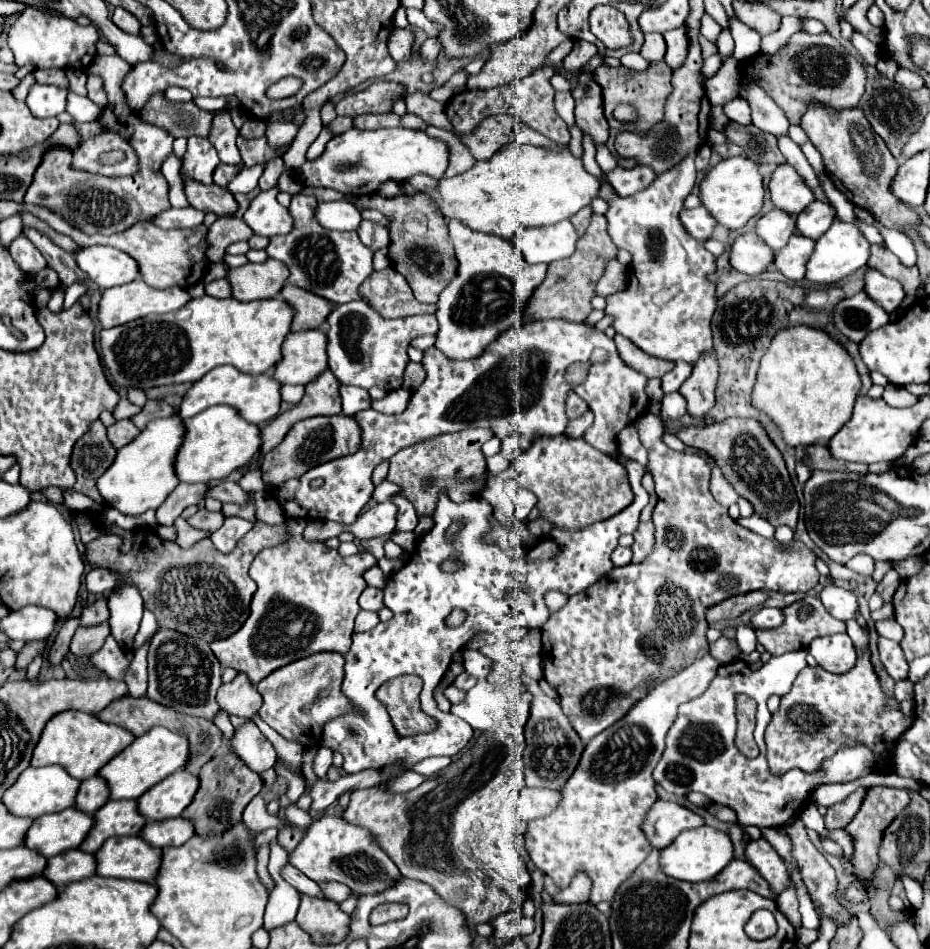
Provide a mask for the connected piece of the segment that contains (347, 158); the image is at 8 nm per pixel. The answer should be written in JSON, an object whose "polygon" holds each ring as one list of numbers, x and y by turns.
{"polygon":[[350,129,336,135,326,143,324,153,318,161,306,161,296,173,304,185,330,187,344,195,370,195,378,187,394,179,398,183,406,181,414,173,426,173,440,179,448,167,448,147,428,137,424,131,414,129]]}

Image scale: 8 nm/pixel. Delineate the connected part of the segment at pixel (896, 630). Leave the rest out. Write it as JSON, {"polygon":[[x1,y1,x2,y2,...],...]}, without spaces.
{"polygon":[[894,617,876,621,876,631,878,631,878,635,888,637,888,639,892,639,892,641,900,641,902,635,904,635,902,629,900,629,900,625,894,621]]}

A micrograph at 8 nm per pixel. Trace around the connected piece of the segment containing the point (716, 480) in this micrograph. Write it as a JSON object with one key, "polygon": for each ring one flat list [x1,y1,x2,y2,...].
{"polygon":[[712,469,712,477,710,477,710,493,714,495,714,499,722,505,722,507,730,507,738,501,736,491,732,489,732,485,728,485,728,481,724,481,720,469]]}

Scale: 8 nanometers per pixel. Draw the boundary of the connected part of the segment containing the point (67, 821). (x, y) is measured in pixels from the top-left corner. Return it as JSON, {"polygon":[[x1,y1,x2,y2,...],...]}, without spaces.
{"polygon":[[68,807,60,813,50,813,48,817,38,817,26,831,24,845,42,857,54,857,64,853,60,847,76,849,94,825,94,817]]}

